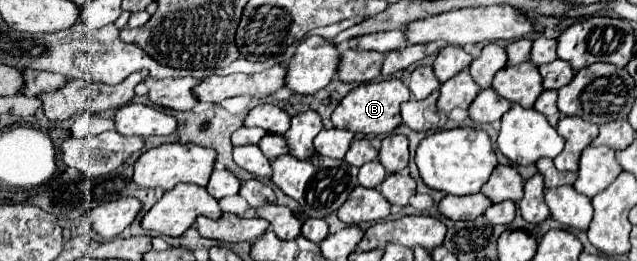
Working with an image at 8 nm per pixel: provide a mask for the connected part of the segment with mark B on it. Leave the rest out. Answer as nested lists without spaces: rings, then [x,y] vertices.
[[[384,79],[380,83],[362,83],[354,87],[342,103],[334,109],[332,113],[332,123],[336,129],[348,129],[352,133],[362,133],[362,135],[388,135],[392,133],[400,123],[400,105],[404,101],[410,101],[412,95],[408,87],[400,79]]]

